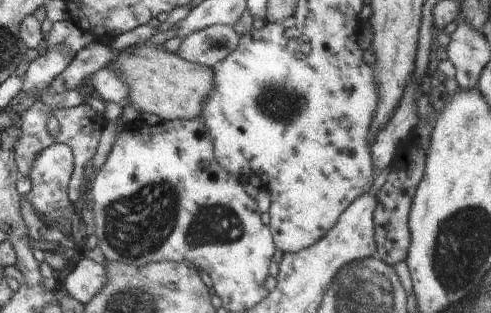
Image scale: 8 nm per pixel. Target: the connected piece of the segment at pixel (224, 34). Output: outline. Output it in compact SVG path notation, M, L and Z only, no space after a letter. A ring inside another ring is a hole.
M211 25L186 36L176 54L189 62L213 68L237 48L239 41L233 26Z

